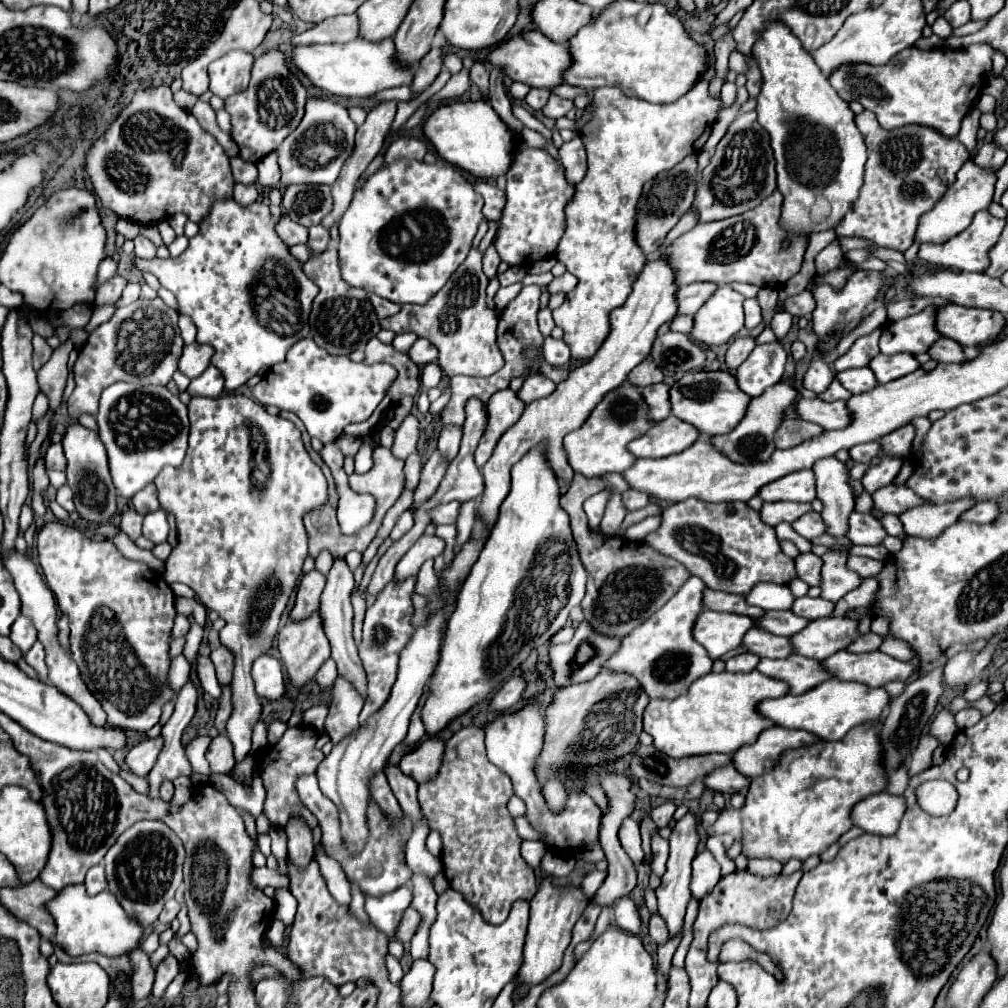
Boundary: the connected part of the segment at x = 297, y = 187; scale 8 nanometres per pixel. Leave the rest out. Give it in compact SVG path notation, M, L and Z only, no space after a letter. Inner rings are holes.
M294 184L286 188L282 206L290 220L310 228L320 224L326 214L332 212L332 192L330 186L314 184Z

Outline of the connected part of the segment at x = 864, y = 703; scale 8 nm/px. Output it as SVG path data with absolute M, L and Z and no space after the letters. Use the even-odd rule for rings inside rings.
M830 678L798 696L786 694L782 698L762 700L758 704L758 714L784 728L800 728L822 740L840 740L852 726L878 720L888 700L890 696L884 688L868 688L860 682L838 682L836 678Z

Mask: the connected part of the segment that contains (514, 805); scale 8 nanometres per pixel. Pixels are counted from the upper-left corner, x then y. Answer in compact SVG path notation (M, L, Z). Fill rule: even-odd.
M514 795L510 799L507 807L508 807L510 814L514 818L525 815L526 806L524 804L524 801L516 795Z

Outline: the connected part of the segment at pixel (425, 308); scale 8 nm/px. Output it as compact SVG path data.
M472 248L468 258L430 302L422 306L406 304L396 316L380 320L380 326L396 334L414 332L420 338L428 338L438 348L438 364L450 378L458 374L488 378L502 368L504 358L496 344L498 314L486 304L486 286L488 278L482 272L482 252Z

